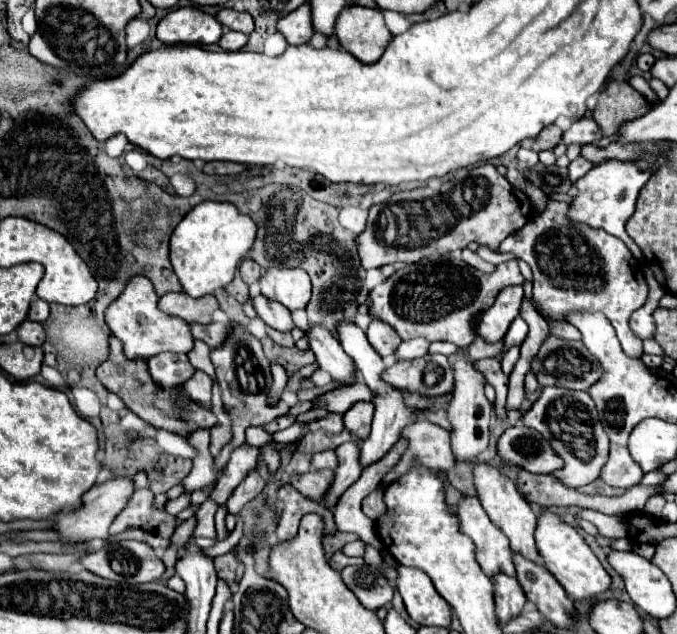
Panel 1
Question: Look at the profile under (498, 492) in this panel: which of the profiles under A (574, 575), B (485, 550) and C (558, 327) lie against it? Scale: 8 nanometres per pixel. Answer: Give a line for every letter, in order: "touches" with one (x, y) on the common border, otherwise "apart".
A: touches (533, 538)
B: touches (494, 522)
C: apart

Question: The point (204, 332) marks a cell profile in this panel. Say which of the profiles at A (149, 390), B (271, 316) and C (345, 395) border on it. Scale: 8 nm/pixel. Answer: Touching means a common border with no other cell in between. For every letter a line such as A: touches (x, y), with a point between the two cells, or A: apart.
A: apart
B: apart
C: apart

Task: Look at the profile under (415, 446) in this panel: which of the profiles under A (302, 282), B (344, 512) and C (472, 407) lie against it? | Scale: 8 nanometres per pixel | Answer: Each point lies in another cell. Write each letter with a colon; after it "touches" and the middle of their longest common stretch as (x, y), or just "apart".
A: apart
B: touches (398, 459)
C: touches (451, 448)

